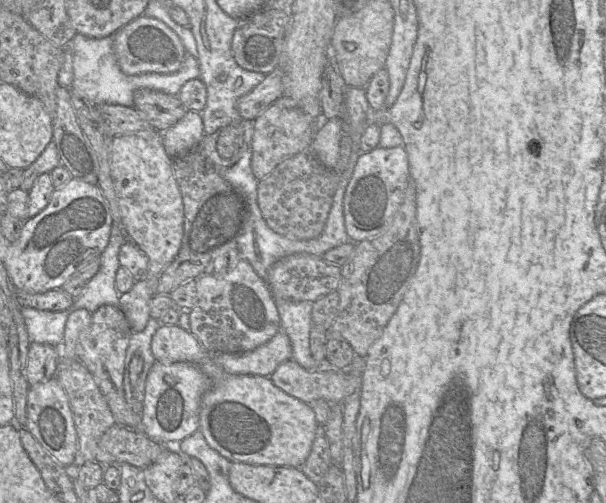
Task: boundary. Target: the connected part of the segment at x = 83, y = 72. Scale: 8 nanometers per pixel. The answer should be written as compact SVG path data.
M77 33L66 49L70 50L73 55L74 78L70 91L72 94L93 104L114 104L133 107L133 94L140 88L178 96L187 81L200 76L198 60L188 53L186 53L183 66L177 72L171 74L126 75L120 69L115 57L114 35L95 39Z

